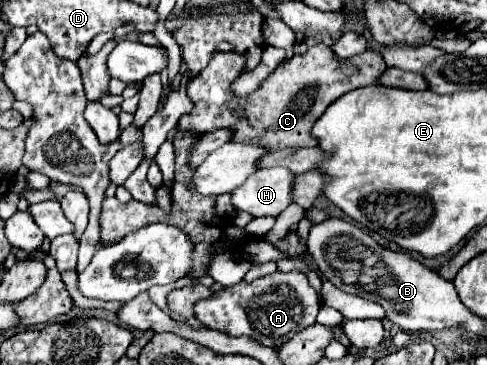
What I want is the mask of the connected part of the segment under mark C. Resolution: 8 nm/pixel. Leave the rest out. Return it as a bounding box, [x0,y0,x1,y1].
[178,44,386,152]

